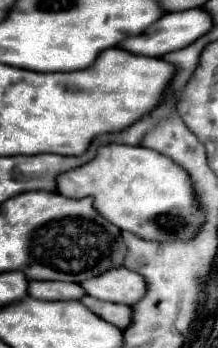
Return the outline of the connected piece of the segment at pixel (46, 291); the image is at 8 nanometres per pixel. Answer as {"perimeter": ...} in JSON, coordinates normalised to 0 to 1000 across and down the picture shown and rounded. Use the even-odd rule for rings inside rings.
{"perimeter":[[[133,807],[133,848],[197,865],[353,865],[390,848],[372,819],[280,807]]]}

